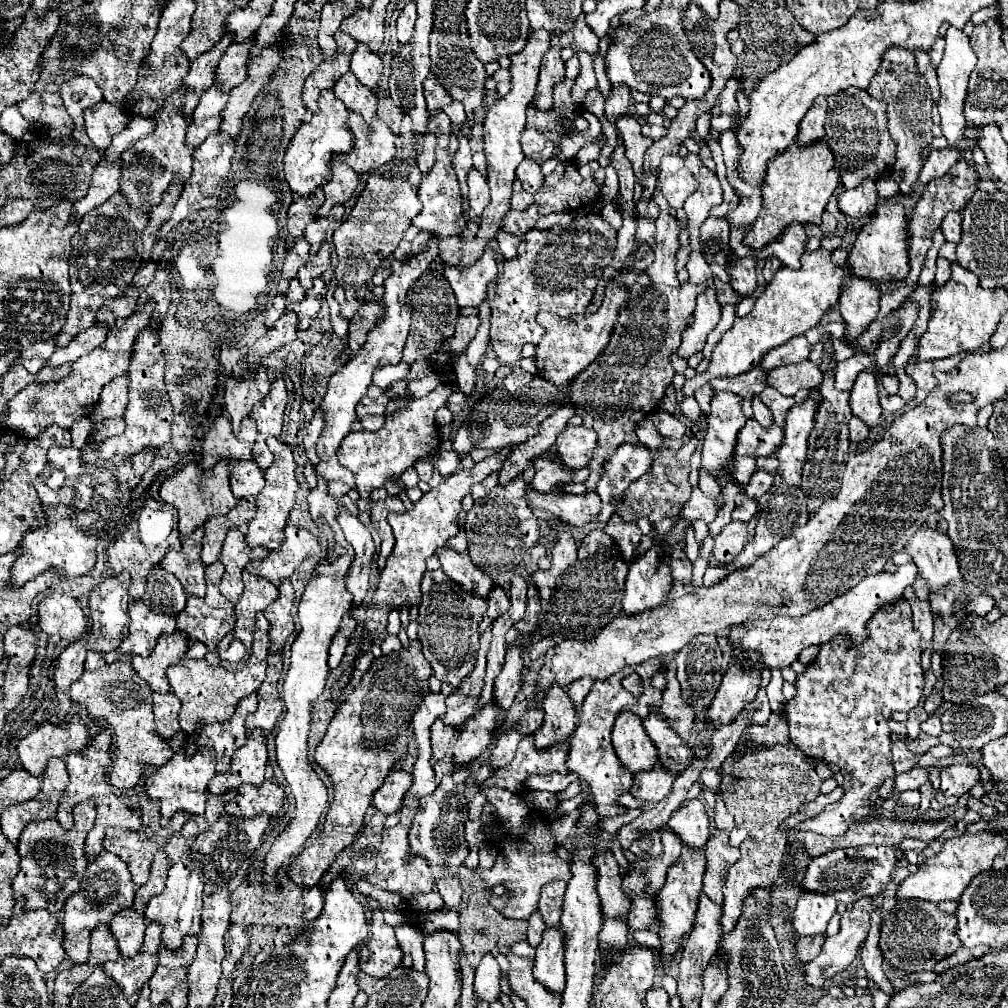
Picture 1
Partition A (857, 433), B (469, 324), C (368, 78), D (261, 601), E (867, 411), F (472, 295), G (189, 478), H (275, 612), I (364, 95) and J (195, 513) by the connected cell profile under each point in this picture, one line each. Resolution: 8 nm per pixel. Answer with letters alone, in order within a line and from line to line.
A
B
C
D
E
F
G J
H
I

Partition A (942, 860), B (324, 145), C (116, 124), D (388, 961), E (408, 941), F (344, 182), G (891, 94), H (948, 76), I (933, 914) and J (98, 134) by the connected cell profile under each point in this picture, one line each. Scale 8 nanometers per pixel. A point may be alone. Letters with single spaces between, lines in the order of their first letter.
A
B
C J
D
E
F
G
H
I

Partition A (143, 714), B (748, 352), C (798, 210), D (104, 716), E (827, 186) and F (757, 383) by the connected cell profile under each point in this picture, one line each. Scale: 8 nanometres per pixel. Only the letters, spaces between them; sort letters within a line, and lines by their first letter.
A D
B
C E
F

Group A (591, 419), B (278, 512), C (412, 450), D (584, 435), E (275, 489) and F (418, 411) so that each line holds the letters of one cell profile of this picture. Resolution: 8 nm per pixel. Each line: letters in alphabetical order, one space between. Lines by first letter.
A
B E
C F
D

